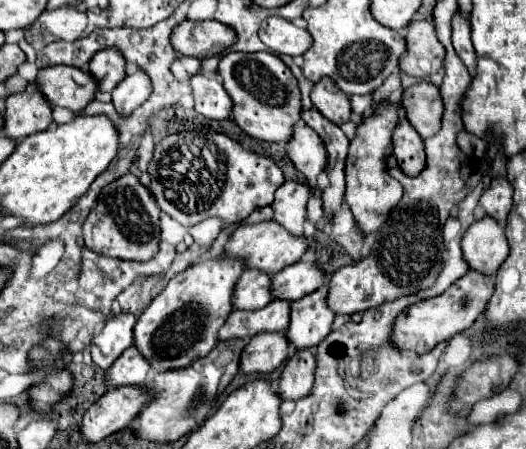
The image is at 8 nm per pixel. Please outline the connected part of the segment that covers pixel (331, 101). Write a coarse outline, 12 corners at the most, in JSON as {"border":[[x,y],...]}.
{"border":[[333,80],[313,86],[311,102],[341,126],[351,118],[349,98]]}

